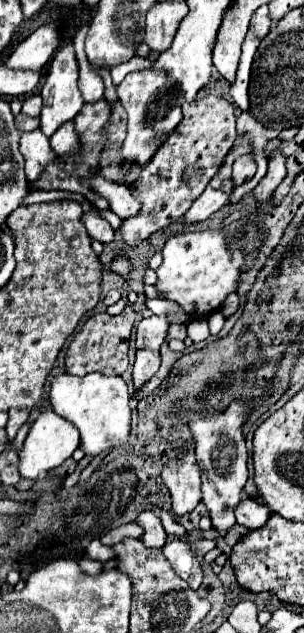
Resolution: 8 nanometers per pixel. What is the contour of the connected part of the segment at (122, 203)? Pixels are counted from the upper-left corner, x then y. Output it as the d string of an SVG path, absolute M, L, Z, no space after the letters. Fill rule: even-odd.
M92 172L90 182L92 182L92 190L100 198L104 198L110 204L110 210L116 212L122 220L134 216L140 210L140 204L134 200L128 186L118 184L118 182L110 182L110 180L102 178L100 172Z

